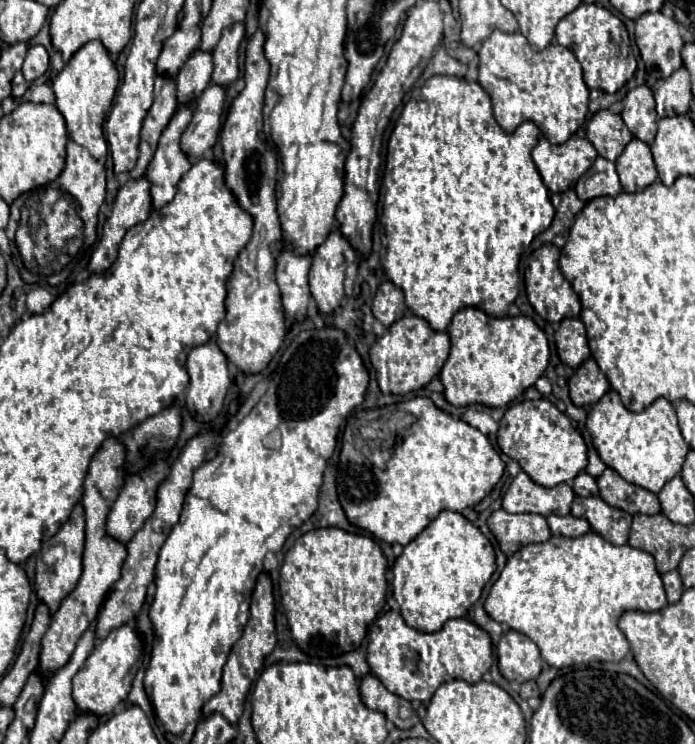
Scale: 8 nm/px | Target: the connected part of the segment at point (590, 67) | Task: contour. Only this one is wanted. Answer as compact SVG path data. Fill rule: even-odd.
M580 4L574 12L564 16L556 26L558 44L570 48L584 70L584 82L588 88L598 88L614 94L620 90L636 70L636 58L630 50L630 38L626 26L618 16L600 4Z

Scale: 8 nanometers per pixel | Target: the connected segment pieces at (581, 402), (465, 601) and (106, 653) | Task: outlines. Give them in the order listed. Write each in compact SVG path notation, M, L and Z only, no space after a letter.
M594 358L582 362L570 378L570 398L576 406L590 406L610 390L610 382Z
M444 510L414 538L394 564L394 598L408 626L436 632L450 618L462 618L480 598L482 588L496 570L496 554L490 540L460 512Z
M134 622L112 630L104 640L96 642L94 650L86 658L84 666L72 680L72 700L80 714L106 716L112 714L128 698L132 678L140 666L140 636Z

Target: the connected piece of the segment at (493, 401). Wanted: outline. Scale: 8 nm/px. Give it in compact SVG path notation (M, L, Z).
M470 306L454 314L448 334L452 348L440 372L440 380L444 384L444 396L452 406L484 404L504 408L526 388L534 386L550 360L548 338L528 316L494 318Z

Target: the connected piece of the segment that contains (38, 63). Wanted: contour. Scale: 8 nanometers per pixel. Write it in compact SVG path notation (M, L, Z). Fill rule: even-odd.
M32 44L28 48L28 54L26 54L26 60L24 60L24 66L22 66L22 74L24 74L26 82L34 82L46 70L48 70L48 52L46 52L46 48Z

